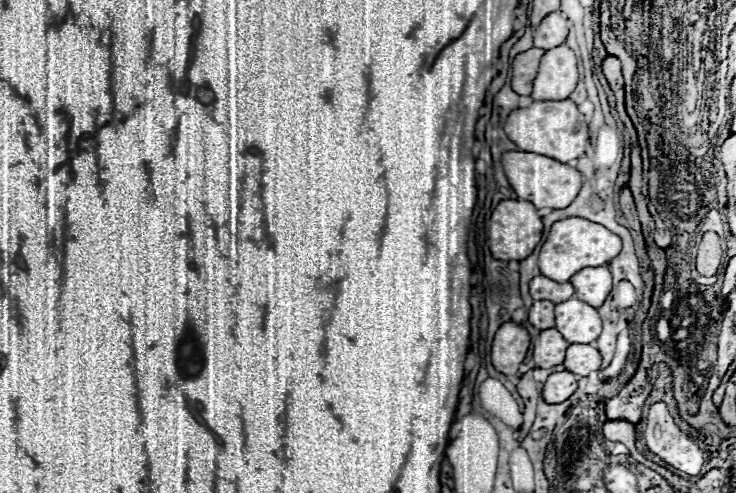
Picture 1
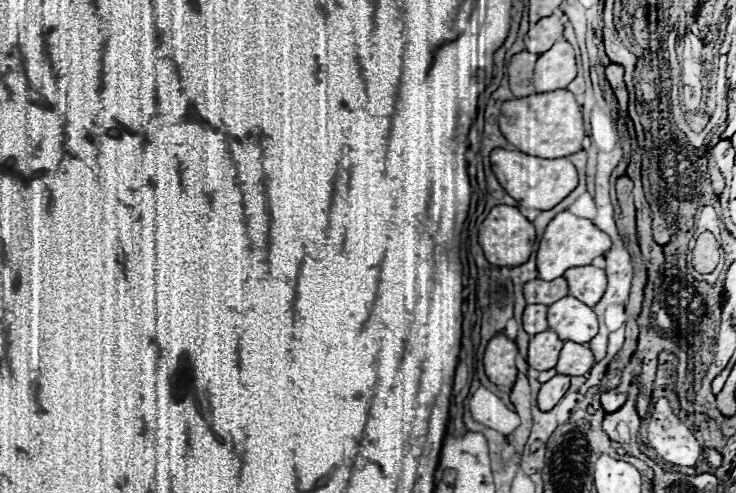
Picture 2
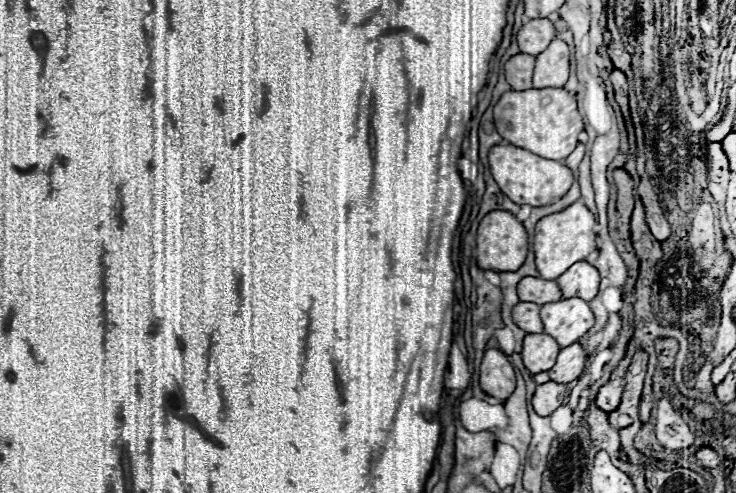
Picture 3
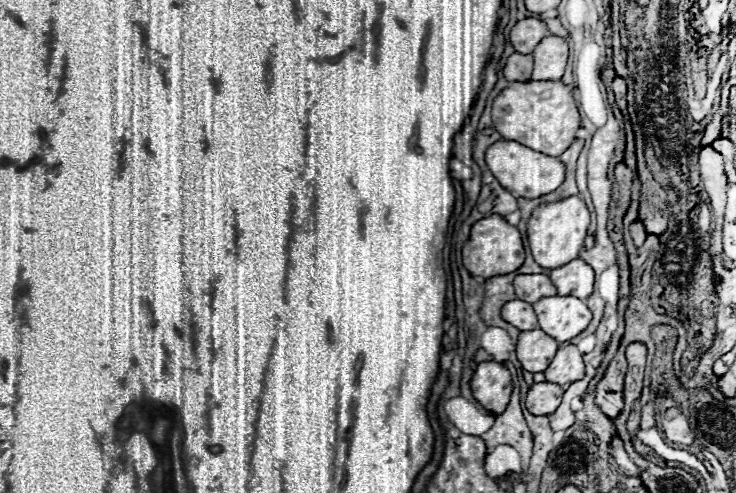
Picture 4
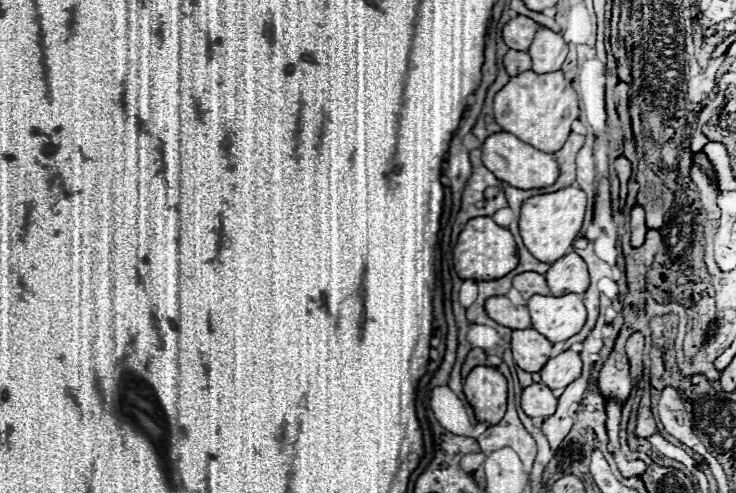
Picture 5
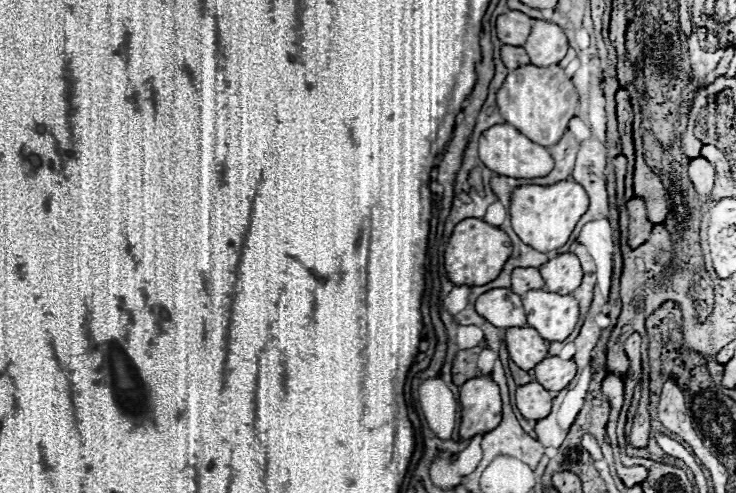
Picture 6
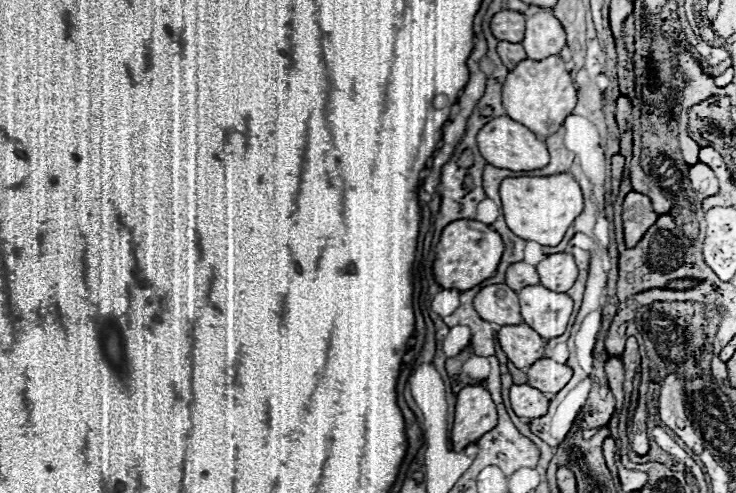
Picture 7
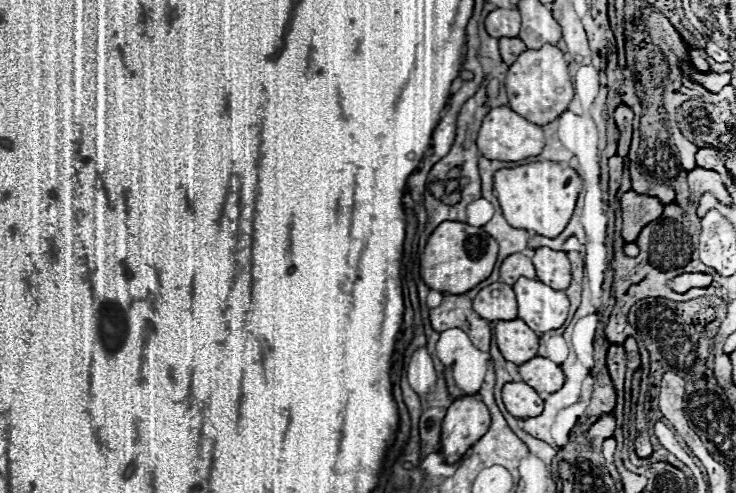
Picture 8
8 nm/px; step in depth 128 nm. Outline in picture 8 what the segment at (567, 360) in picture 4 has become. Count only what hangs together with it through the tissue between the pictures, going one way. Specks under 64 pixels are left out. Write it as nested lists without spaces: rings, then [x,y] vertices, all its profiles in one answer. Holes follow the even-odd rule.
[[[540,356],[522,364],[520,376],[528,386],[536,388],[536,392],[540,392],[540,394],[558,392],[566,380],[564,370],[558,364],[550,362],[548,358],[540,358]]]

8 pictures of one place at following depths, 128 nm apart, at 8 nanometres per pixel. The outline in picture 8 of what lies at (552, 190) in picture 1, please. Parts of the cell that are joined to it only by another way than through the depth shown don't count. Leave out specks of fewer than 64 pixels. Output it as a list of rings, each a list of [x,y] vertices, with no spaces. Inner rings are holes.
[[[502,106],[502,108],[490,110],[490,114],[484,118],[476,144],[478,144],[478,150],[482,152],[482,156],[488,160],[522,162],[522,160],[542,154],[544,134],[542,134],[540,126],[524,120],[522,116],[516,116],[516,112],[512,112],[508,106]]]

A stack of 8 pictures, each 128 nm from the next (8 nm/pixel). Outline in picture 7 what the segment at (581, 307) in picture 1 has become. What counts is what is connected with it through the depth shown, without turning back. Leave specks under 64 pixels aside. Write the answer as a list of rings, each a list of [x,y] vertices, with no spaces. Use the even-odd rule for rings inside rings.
[[[526,286],[520,290],[520,314],[524,322],[544,340],[558,338],[568,326],[572,298],[544,286]]]

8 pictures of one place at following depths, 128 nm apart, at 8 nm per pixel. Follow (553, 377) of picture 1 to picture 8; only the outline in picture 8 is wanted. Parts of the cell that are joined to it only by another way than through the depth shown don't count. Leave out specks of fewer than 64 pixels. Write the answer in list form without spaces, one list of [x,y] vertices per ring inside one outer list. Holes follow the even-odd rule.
[[[508,382],[502,388],[502,400],[508,412],[516,418],[540,416],[540,412],[544,410],[544,400],[538,396],[534,388],[530,388],[524,382]]]

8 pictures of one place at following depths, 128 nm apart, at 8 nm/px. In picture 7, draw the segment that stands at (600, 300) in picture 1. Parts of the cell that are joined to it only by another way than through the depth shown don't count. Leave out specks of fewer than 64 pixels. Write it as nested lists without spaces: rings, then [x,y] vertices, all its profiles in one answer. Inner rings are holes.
[[[564,252],[548,254],[536,266],[536,270],[540,274],[542,286],[546,286],[554,292],[568,292],[578,278],[578,268],[574,264],[574,256],[564,254]]]

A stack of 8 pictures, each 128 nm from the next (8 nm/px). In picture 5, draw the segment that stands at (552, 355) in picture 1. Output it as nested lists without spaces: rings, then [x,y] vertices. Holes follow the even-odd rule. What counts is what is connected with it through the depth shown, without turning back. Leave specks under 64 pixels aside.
[[[534,328],[512,332],[512,354],[514,362],[526,372],[540,372],[548,362],[552,344]]]

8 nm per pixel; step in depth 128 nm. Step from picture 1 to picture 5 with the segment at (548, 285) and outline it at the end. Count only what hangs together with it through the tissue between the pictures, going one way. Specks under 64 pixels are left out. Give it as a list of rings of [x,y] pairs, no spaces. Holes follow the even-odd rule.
[[[524,272],[524,274],[518,274],[514,278],[514,288],[528,300],[532,298],[534,294],[550,294],[548,286],[546,286],[546,278],[542,274],[536,274],[536,272]]]

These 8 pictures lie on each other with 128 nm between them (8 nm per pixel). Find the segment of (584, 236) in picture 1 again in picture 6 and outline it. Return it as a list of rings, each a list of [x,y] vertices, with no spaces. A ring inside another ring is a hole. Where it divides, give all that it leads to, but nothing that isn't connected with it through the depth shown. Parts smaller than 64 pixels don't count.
[[[564,180],[552,186],[516,188],[512,192],[512,202],[510,202],[510,220],[512,220],[514,232],[522,238],[522,242],[546,254],[546,252],[562,248],[568,242],[576,222],[586,210],[588,210],[588,196],[584,188],[574,180]]]

